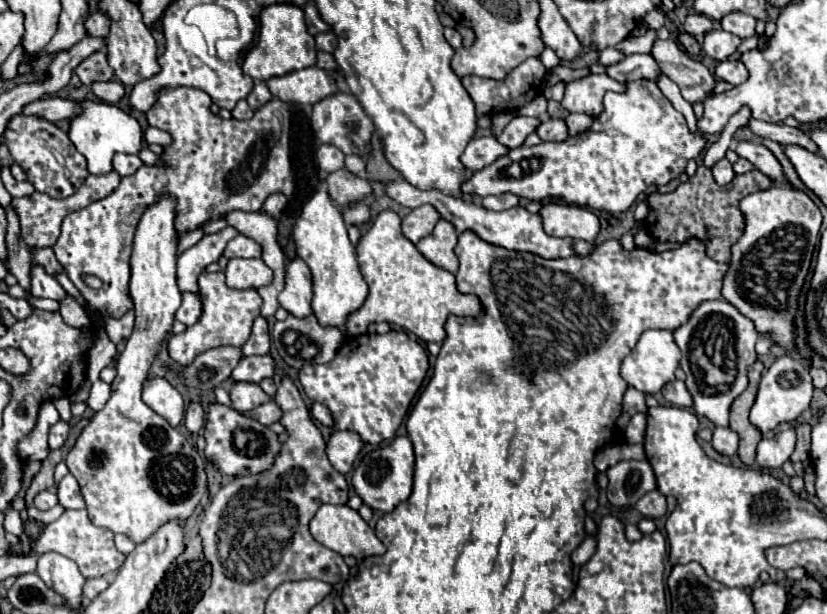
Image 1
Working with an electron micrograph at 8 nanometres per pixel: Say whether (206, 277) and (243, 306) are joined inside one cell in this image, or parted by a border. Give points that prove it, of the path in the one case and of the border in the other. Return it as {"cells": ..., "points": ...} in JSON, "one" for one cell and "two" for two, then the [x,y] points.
{"cells":"one","points":[[235,300]]}

